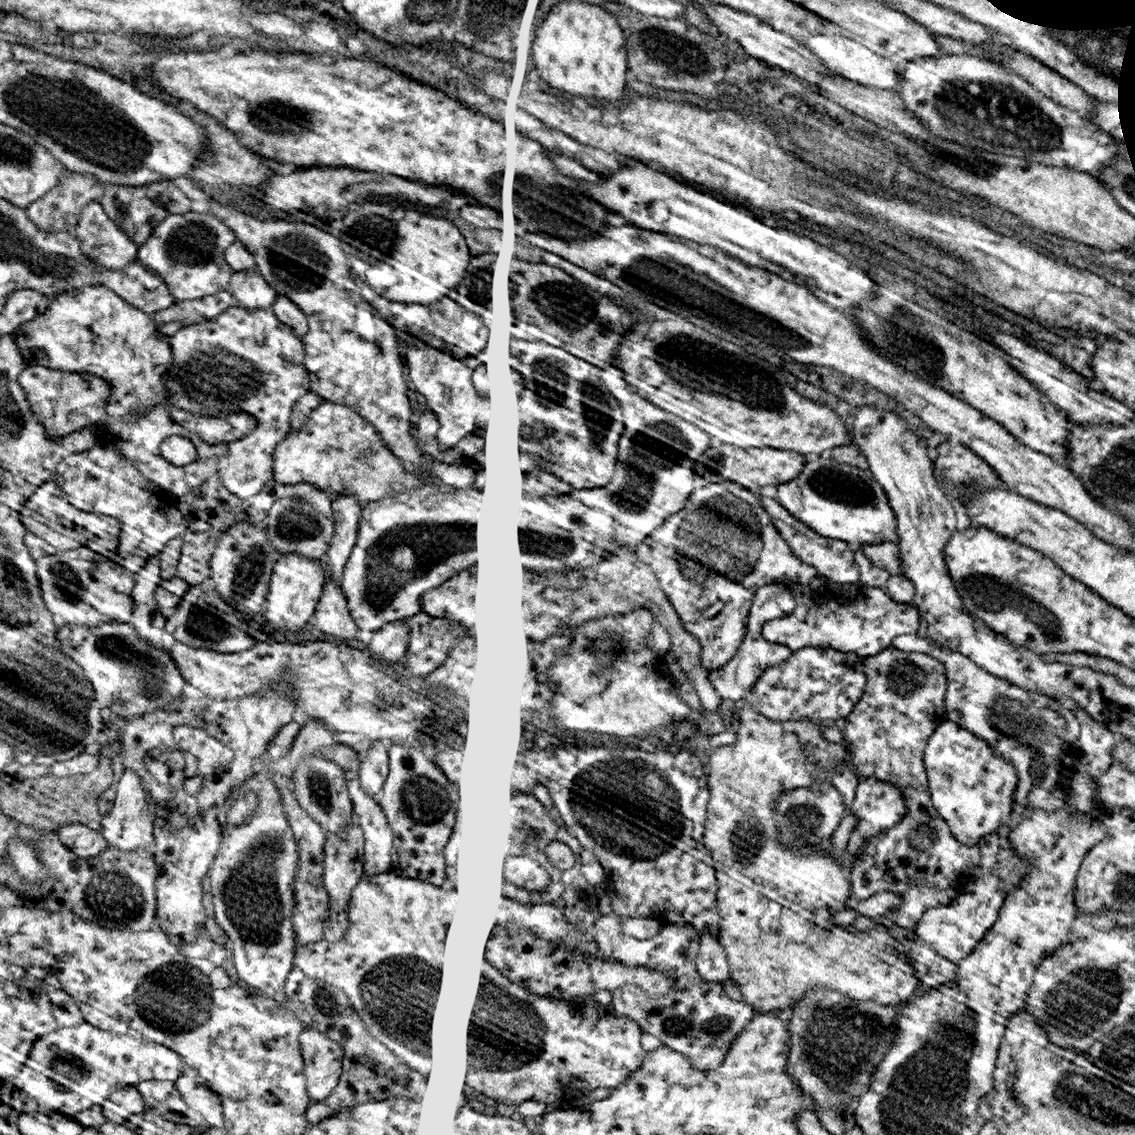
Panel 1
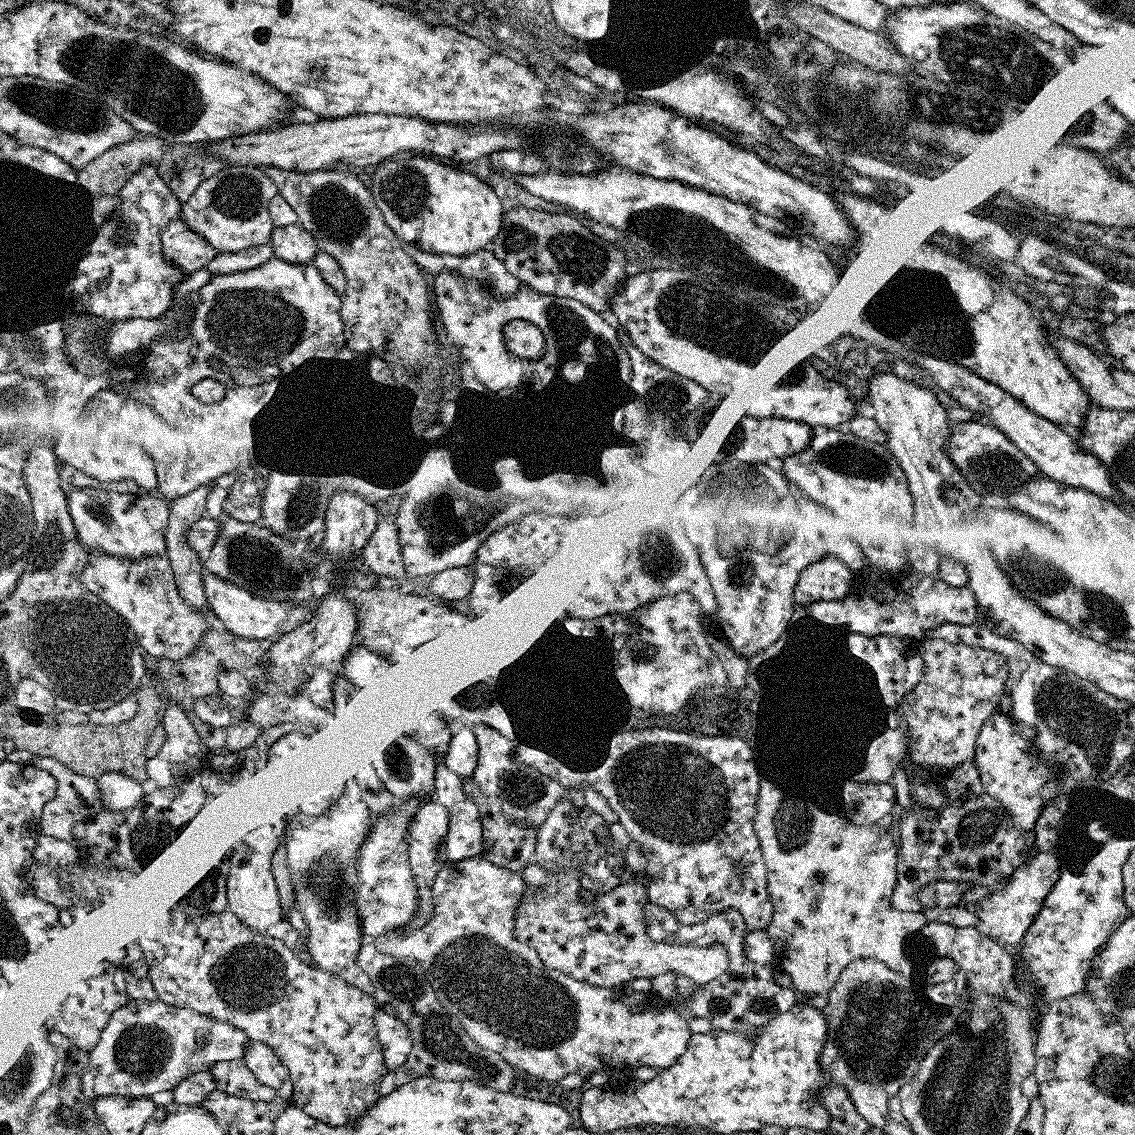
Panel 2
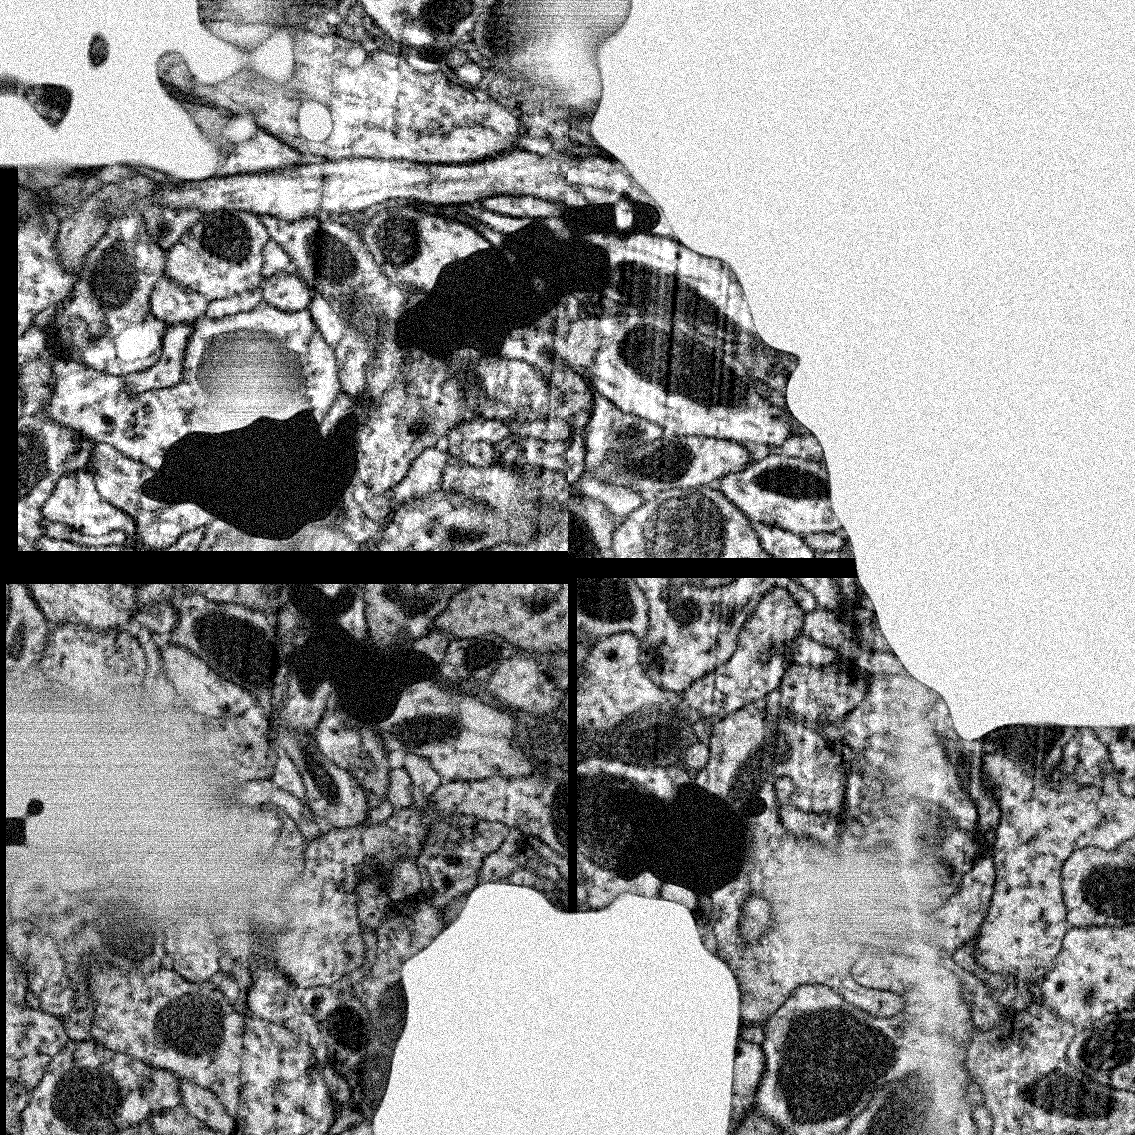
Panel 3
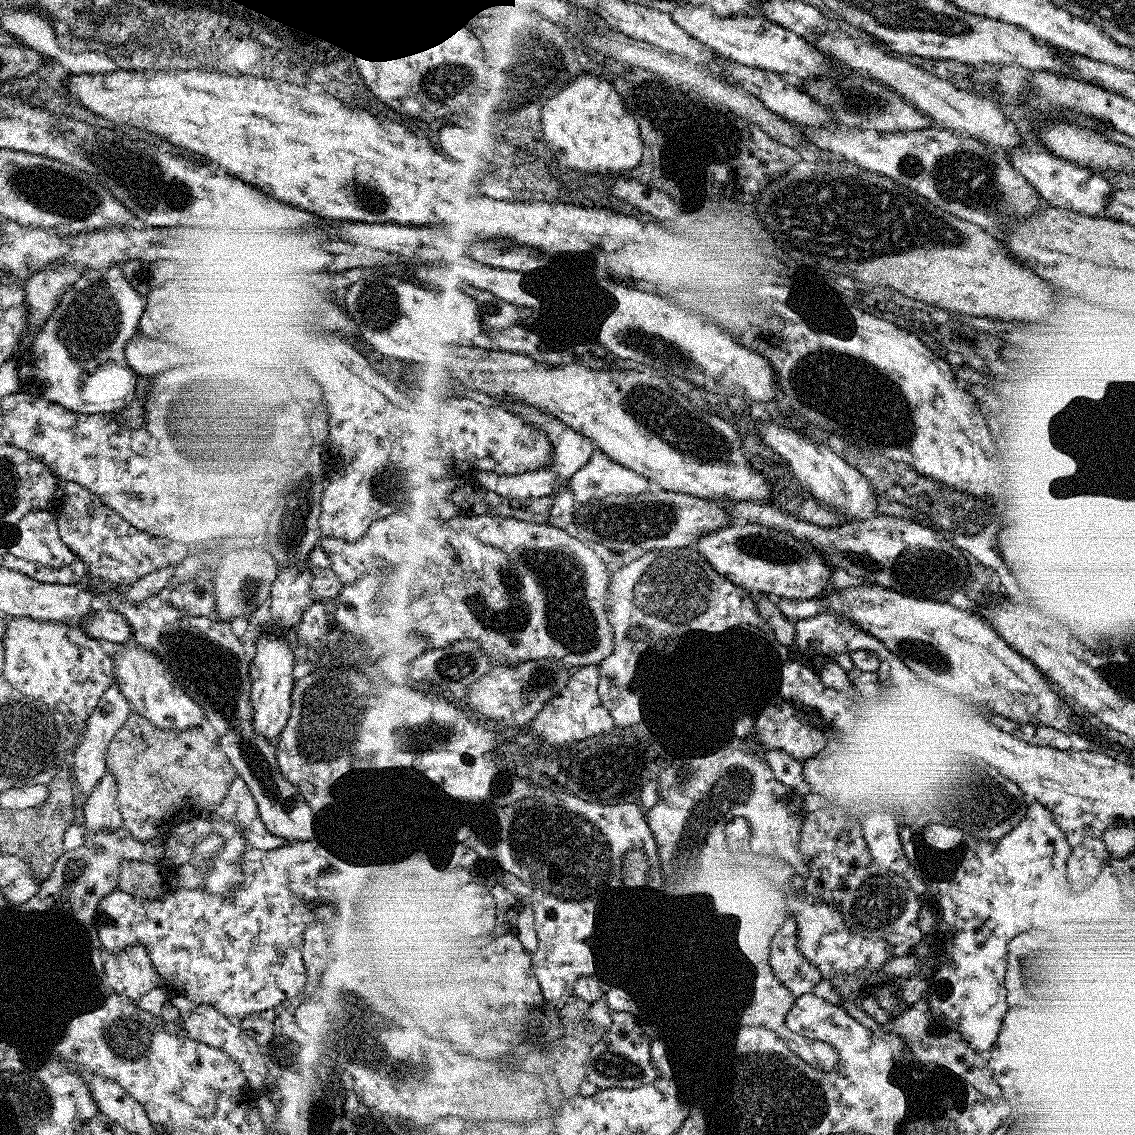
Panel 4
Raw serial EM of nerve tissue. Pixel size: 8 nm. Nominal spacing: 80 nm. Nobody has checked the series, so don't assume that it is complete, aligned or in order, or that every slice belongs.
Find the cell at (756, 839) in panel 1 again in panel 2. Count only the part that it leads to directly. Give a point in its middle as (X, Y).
(831, 882)

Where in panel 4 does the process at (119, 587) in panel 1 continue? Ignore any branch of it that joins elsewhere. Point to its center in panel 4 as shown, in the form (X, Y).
(11, 591)

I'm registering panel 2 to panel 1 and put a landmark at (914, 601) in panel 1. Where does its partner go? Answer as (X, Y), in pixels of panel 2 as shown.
(967, 587)

